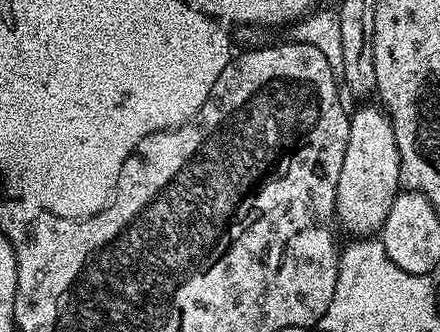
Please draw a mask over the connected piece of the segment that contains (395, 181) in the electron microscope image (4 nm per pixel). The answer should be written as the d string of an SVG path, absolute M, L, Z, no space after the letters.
M368 105L357 106L360 108L358 108L356 112L354 110L351 112L351 115L350 115L350 118L348 121L348 124L350 125L350 137L344 143L346 145L346 153L342 157L342 173L338 177L338 189L336 190L336 214L334 216L335 222L338 224L338 227L339 227L339 222L340 222L341 229L344 231L349 231L349 233L352 234L352 235L350 235L352 237L372 237L372 236L375 236L377 234L377 232L379 232L381 230L381 228L383 228L384 222L386 221L386 213L390 213L390 205L394 205L394 197L396 195L399 195L401 190L402 190L402 184L400 181L400 154L398 153L398 141L394 141L394 129L392 128L392 122L390 122L390 120L387 117L387 114L385 114L385 112L383 110L381 110L381 108L379 106L376 106L377 108L376 107L364 107L364 106L368 106Z

